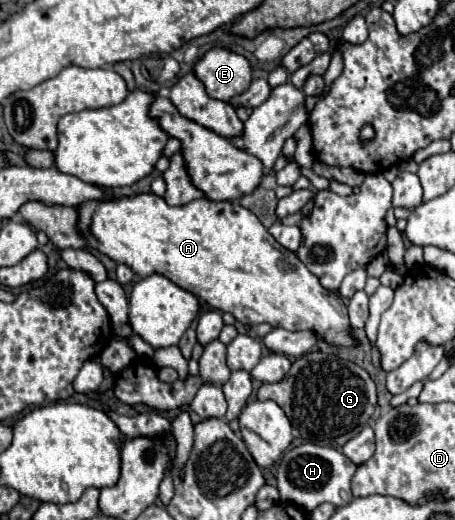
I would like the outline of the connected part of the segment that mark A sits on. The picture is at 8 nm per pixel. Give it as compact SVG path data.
M138 194L116 198L114 202L86 202L78 214L78 228L88 240L88 246L116 262L128 264L138 276L162 274L220 312L232 314L242 324L252 326L266 322L272 328L288 328L292 332L312 328L312 332L320 332L320 340L332 346L356 346L352 328L348 328L348 308L342 298L326 290L320 280L308 272L300 258L282 248L262 222L238 202L212 202L208 198L200 198L184 206L168 206L164 198L156 194Z

